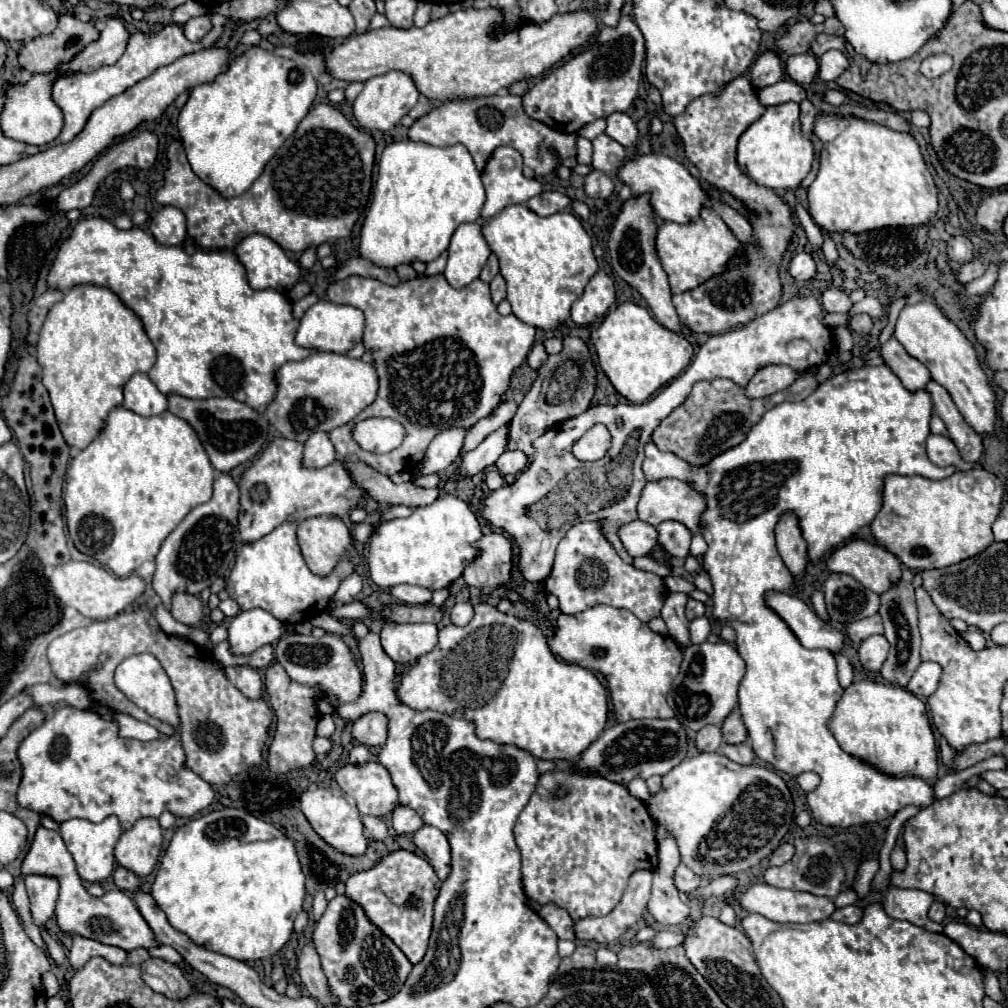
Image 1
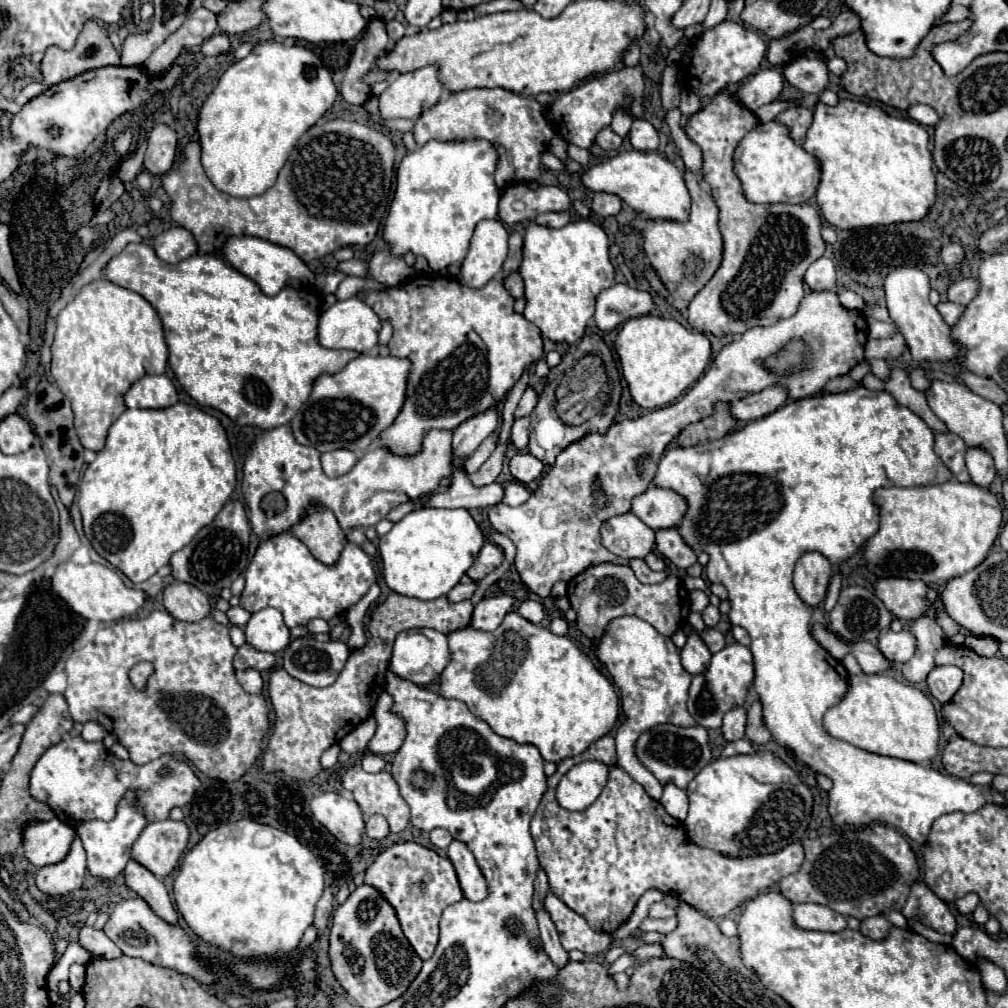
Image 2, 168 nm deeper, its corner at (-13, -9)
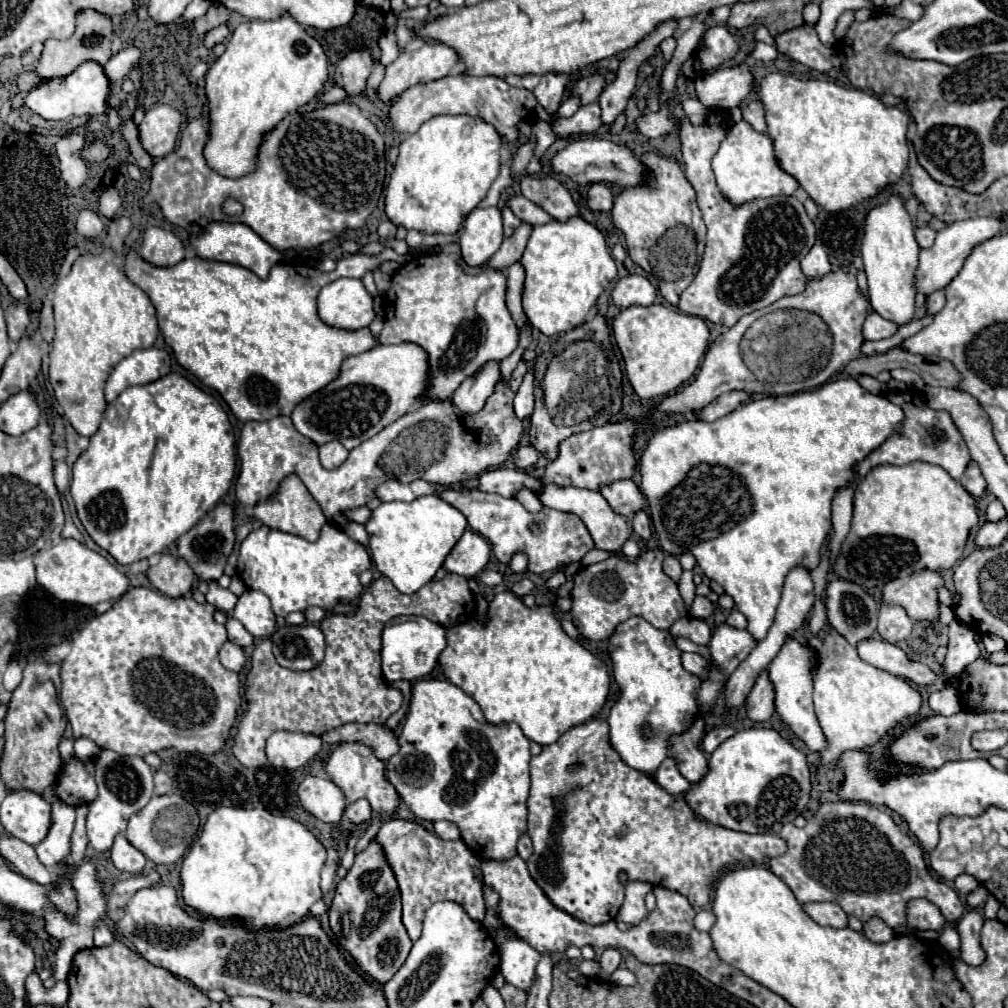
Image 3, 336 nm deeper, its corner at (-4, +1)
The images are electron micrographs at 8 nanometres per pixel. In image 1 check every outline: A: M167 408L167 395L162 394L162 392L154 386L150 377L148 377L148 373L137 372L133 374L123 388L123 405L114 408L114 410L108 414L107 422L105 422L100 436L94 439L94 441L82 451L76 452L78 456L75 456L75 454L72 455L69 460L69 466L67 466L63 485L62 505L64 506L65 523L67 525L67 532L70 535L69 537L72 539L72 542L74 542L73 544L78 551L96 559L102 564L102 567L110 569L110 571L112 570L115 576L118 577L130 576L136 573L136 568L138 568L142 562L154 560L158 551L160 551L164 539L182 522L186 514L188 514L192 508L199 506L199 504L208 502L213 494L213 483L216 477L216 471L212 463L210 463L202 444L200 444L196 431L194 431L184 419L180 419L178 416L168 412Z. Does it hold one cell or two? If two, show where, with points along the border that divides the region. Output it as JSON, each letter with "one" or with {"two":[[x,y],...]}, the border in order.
{"A":{"two":[[123,404],[125,407],[145,416],[155,415],[167,409]]}}

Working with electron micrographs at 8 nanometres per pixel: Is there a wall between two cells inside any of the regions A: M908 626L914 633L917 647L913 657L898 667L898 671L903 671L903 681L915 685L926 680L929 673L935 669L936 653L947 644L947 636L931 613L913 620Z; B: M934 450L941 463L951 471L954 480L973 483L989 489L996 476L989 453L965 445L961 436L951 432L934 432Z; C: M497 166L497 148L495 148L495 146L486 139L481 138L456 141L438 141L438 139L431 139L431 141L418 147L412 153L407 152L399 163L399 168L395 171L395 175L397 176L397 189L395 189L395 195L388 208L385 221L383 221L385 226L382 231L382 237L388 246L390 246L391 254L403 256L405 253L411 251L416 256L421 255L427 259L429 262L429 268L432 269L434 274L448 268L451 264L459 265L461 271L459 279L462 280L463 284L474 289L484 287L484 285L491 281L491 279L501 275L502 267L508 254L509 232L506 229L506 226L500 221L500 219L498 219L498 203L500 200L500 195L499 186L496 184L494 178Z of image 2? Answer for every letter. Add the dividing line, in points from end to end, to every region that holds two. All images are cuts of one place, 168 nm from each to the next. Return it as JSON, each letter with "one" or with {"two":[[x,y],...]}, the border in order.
{"A":"one","B":{"two":[[968,447],[965,454],[965,465],[970,481]]},"C":{"two":[[497,218],[484,218],[474,227],[468,250],[459,265]]}}

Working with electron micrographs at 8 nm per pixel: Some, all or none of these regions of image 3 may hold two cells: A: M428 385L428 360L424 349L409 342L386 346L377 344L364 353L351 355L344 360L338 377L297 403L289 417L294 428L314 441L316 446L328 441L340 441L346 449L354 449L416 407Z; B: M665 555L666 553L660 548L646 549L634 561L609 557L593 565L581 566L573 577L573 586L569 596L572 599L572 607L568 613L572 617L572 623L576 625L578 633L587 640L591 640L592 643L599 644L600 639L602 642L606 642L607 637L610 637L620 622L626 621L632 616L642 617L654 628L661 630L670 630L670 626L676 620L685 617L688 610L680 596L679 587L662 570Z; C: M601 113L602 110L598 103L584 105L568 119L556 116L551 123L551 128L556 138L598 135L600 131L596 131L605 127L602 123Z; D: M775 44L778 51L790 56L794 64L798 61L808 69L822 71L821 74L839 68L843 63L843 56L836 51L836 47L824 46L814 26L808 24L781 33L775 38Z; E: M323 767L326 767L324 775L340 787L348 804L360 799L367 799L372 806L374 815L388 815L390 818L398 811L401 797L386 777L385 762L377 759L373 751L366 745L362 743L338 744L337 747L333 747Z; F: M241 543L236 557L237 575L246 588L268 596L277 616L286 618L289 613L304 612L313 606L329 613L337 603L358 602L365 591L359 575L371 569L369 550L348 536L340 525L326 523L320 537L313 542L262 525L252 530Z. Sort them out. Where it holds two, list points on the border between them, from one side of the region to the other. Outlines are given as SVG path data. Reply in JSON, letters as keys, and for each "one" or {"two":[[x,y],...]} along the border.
{"A":"one","B":"one","C":"one","D":"one","E":"one","F":"one"}

